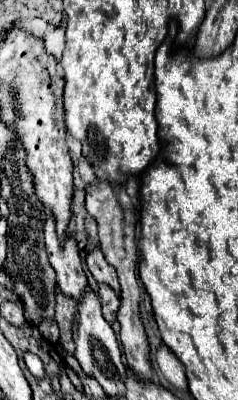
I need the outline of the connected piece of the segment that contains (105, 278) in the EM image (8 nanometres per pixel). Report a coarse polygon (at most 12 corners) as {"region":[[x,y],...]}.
{"region":[[99,248],[87,254],[87,268],[101,284],[119,294],[119,280],[113,266]]}

